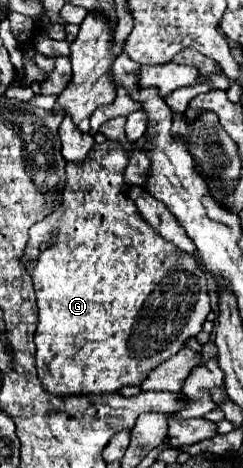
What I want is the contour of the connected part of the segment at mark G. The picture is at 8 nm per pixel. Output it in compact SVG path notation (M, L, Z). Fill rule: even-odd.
M105 141L101 145L93 145L93 149L89 151L89 155L85 157L85 161L81 163L67 163L67 185L61 193L61 203L43 219L37 221L31 227L31 239L27 243L27 249L23 253L23 257L19 259L25 269L29 271L31 279L33 279L33 287L37 293L37 307L39 307L39 329L35 333L35 363L37 363L37 375L39 381L43 385L43 389L47 393L53 395L105 395L105 393L119 393L121 387L125 385L141 385L145 381L145 377L167 357L175 355L185 339L197 335L201 331L201 325L207 317L207 313L211 311L211 303L209 303L209 281L207 281L207 273L201 269L199 259L195 259L195 255L183 253L181 249L177 249L175 245L169 245L169 241L165 241L157 231L153 231L147 221L143 221L143 217L137 213L137 207L133 205L133 201L129 201L127 193L127 183L123 181L123 169L127 165L127 153L117 145L111 147L107 143L113 141Z

